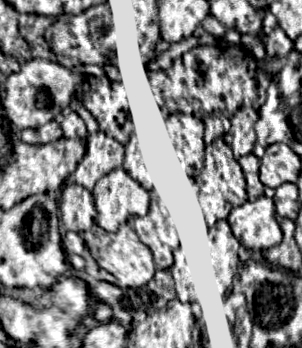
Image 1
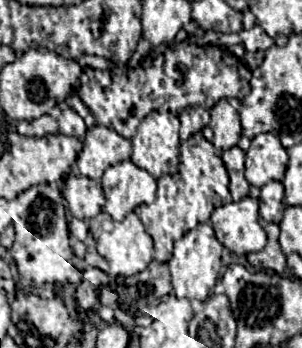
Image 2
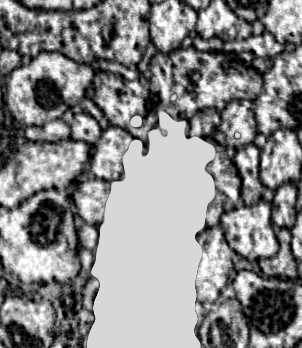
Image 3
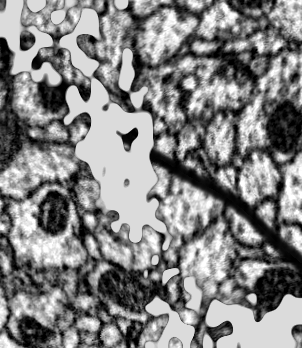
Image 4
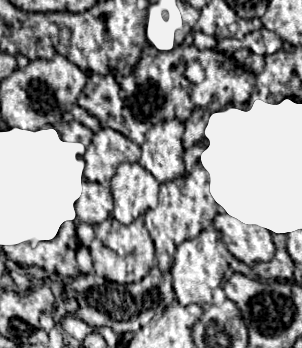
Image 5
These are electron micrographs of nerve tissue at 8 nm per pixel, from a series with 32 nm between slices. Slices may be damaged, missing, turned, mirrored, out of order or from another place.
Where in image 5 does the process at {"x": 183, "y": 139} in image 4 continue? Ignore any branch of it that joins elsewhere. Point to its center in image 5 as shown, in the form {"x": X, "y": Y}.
{"x": 198, "y": 126}

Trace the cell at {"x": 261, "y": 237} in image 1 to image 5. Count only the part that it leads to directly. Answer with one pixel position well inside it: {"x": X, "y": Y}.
{"x": 245, "y": 231}

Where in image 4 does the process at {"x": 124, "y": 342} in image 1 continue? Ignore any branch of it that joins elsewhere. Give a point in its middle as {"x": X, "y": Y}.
{"x": 110, "y": 335}

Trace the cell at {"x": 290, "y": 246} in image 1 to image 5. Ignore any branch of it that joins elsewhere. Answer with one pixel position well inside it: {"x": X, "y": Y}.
{"x": 281, "y": 268}

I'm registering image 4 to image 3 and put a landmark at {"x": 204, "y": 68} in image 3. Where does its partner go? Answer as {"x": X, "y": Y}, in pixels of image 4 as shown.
{"x": 201, "y": 74}

